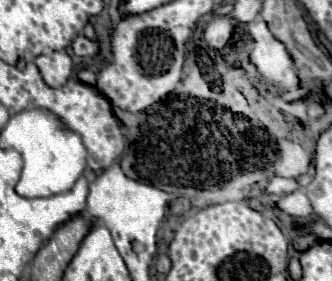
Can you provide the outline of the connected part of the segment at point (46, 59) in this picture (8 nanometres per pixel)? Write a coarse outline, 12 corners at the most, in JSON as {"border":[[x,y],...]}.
{"border":[[46,51],[34,63],[50,87],[72,73],[66,51]]}

